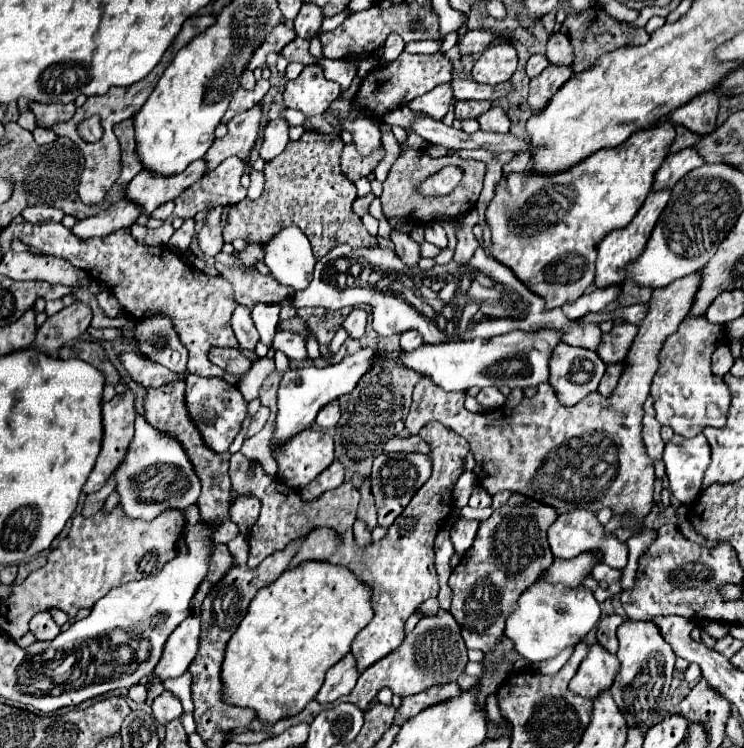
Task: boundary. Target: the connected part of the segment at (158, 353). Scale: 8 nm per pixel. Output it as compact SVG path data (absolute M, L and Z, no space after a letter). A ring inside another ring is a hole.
M154 315L138 321L134 327L134 339L140 353L150 361L160 363L174 373L186 371L188 351L180 343L180 337L168 317Z

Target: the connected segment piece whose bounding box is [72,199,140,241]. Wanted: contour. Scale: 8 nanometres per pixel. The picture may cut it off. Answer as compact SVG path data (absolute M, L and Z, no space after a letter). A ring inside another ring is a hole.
M120 199L116 201L112 207L100 211L98 215L86 217L82 221L78 221L72 227L72 233L80 239L92 239L92 237L108 237L110 233L130 227L140 213L136 213L136 205L128 205L128 201Z

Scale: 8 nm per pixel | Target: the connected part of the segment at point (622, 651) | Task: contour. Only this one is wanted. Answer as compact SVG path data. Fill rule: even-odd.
M626 619L618 629L620 649L616 653L620 667L610 687L610 695L626 717L628 725L638 725L642 731L648 731L648 723L658 723L664 713L666 695L672 681L674 659L670 645L660 637L660 631L648 621L630 621Z

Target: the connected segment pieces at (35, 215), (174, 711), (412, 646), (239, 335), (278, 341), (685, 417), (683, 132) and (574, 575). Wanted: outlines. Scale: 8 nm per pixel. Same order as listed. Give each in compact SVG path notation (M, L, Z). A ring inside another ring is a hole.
M36 205L36 207L24 209L22 217L28 223L44 223L44 221L62 221L64 213L60 213L60 209L48 207L48 205Z
M164 691L158 695L152 703L152 715L160 725L168 725L172 719L178 719L182 715L182 705L176 695Z
M440 609L432 617L422 617L414 631L410 631L404 639L404 643L386 655L384 659L376 661L376 665L368 667L360 677L352 693L342 697L342 703L352 703L358 709L366 711L368 705L374 701L380 689L388 687L394 695L398 697L410 697L416 693L422 693L430 689L432 685L442 685L442 683L452 683L458 679L458 675L464 671L468 663L468 651L464 645L464 639L460 635L460 625L456 619Z
M238 305L234 315L232 315L232 329L234 329L238 345L242 349L248 349L248 351L256 349L256 343L260 341L260 337L258 337L258 331L256 331L254 323L252 323L250 311L244 309L242 305Z
M278 331L274 335L272 341L274 349L280 349L282 353L286 353L288 359L296 359L302 361L308 357L306 353L306 339L300 333L290 333L290 331Z
M705 316L696 321L684 319L680 329L672 333L658 355L660 369L656 371L650 387L650 397L654 401L656 419L660 425L672 427L676 435L694 437L702 433L704 427L722 427L728 415L728 385L720 377L712 375L711 356L720 345L728 343L728 335L722 325L712 325Z
M676 125L676 139L674 139L672 147L668 149L668 153L676 153L676 151L682 151L684 147L692 147L692 139L698 141L702 137L704 136L698 136L696 133L692 133L688 129L682 129L680 125Z
M588 551L588 553L582 553L580 557L574 557L574 559L554 559L552 567L548 569L548 573L544 575L542 581L548 581L548 583L564 583L568 587L578 587L580 581L590 575L592 567L596 565L596 557Z

